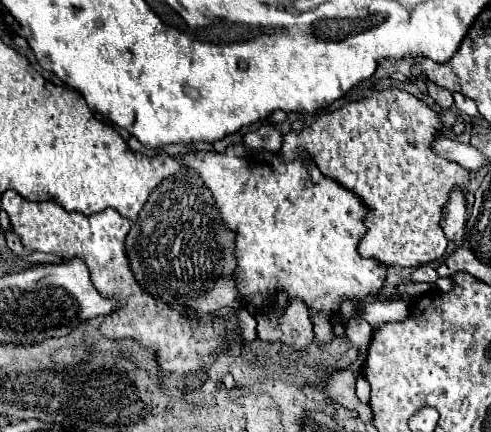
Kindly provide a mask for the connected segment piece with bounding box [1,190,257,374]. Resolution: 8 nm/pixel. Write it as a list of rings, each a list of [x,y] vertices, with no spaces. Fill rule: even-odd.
[[[7,190],[3,194],[1,208],[9,214],[11,228],[21,238],[25,250],[57,254],[61,260],[81,258],[87,264],[91,272],[91,282],[101,292],[101,296],[121,300],[121,310],[103,318],[101,332],[107,338],[133,338],[139,344],[153,348],[159,356],[159,364],[163,370],[175,374],[191,374],[205,370],[221,352],[219,346],[225,344],[225,330],[237,330],[247,342],[257,338],[255,318],[245,308],[237,310],[233,316],[229,316],[229,320],[217,318],[213,324],[197,324],[191,318],[183,320],[177,310],[157,304],[153,296],[145,296],[145,292],[137,288],[137,282],[129,272],[129,264],[125,260],[123,250],[123,242],[131,228],[131,222],[123,218],[117,210],[109,208],[99,214],[85,216],[77,212],[67,212],[61,204],[53,200],[29,202],[15,190]],[[109,244],[113,244],[113,250],[109,250]]]

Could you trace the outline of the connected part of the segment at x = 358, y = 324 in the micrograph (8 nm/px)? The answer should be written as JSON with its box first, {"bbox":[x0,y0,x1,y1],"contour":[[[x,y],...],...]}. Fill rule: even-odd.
{"bbox":[345,318,373,354],"contour":[[[351,318],[347,322],[347,332],[345,332],[349,344],[353,348],[357,348],[359,354],[365,354],[367,348],[369,348],[369,342],[373,338],[373,328],[369,324],[365,324],[361,318]]]}

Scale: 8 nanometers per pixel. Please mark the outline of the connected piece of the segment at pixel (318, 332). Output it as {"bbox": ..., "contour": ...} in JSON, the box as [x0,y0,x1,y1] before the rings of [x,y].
{"bbox":[311,314,333,344],"contour":[[[313,314],[311,322],[313,322],[313,332],[315,332],[315,338],[319,340],[319,344],[329,344],[333,338],[329,318],[325,314]]]}

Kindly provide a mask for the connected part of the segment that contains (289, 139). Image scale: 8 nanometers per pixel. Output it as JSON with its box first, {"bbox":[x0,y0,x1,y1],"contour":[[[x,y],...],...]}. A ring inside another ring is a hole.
{"bbox":[279,88,469,268],"contour":[[[392,88],[374,91],[365,100],[351,102],[337,112],[321,114],[309,128],[299,134],[285,134],[279,156],[283,158],[283,162],[295,162],[303,158],[303,152],[309,154],[311,162],[323,176],[335,180],[361,198],[361,202],[369,210],[363,218],[367,232],[357,246],[363,258],[377,260],[383,266],[419,268],[431,264],[433,260],[439,260],[445,254],[447,238],[439,226],[441,210],[449,200],[449,192],[453,190],[453,186],[465,188],[465,184],[469,182],[469,172],[465,168],[437,158],[437,154],[431,150],[431,142],[439,136],[439,132],[441,122],[439,114],[433,108],[406,91]]]}

